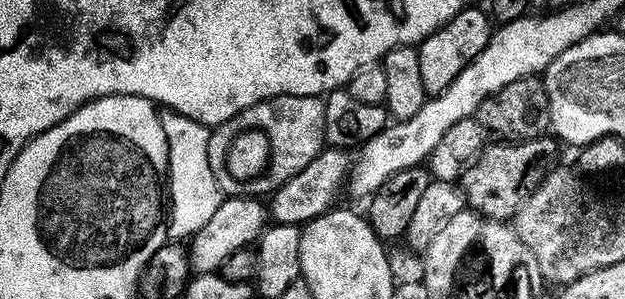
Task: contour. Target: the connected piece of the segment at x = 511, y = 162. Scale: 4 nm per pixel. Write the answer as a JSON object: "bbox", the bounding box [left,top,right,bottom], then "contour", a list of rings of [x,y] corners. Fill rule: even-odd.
{"bbox":[461,135,556,222],"contour":[[[547,135],[533,141],[508,143],[499,139],[494,143],[484,144],[478,157],[464,169],[461,178],[461,190],[466,208],[478,213],[481,217],[487,217],[490,221],[510,222],[513,210],[517,205],[517,198],[520,196],[519,188],[523,185],[523,176],[526,175],[527,168],[538,157],[553,152],[554,144],[556,145],[556,142]],[[515,196],[517,196],[516,201]]]}

